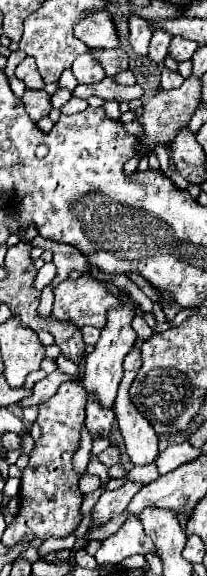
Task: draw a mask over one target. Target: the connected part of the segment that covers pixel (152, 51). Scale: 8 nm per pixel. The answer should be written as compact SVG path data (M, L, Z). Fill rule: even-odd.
M153 32L151 44L149 44L149 58L151 58L153 62L163 62L163 58L167 56L169 44L171 44L171 36L169 36L169 34Z

